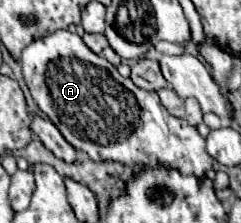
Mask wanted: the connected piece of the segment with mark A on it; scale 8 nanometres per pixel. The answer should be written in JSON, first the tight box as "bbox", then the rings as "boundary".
{"bbox":[21,30,213,176],"boundary":[[[59,30],[51,36],[35,38],[21,52],[21,70],[37,108],[49,116],[49,120],[59,128],[59,132],[63,132],[63,138],[71,146],[85,152],[93,162],[115,160],[127,166],[139,164],[139,168],[165,164],[167,168],[177,168],[181,174],[195,176],[203,176],[205,170],[213,166],[213,160],[205,150],[205,138],[197,132],[197,128],[167,114],[167,110],[163,110],[159,104],[157,92],[141,90],[129,78],[123,78],[113,64],[91,52],[77,34]]]}

